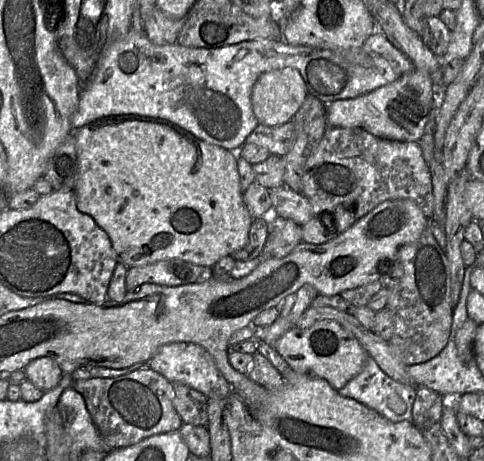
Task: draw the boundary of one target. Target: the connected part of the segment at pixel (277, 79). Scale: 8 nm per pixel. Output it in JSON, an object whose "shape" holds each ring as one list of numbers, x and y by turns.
{"shape":[[297,69,271,70,261,74,253,86,253,112,259,124,279,126,294,117,307,95,306,84]]}

